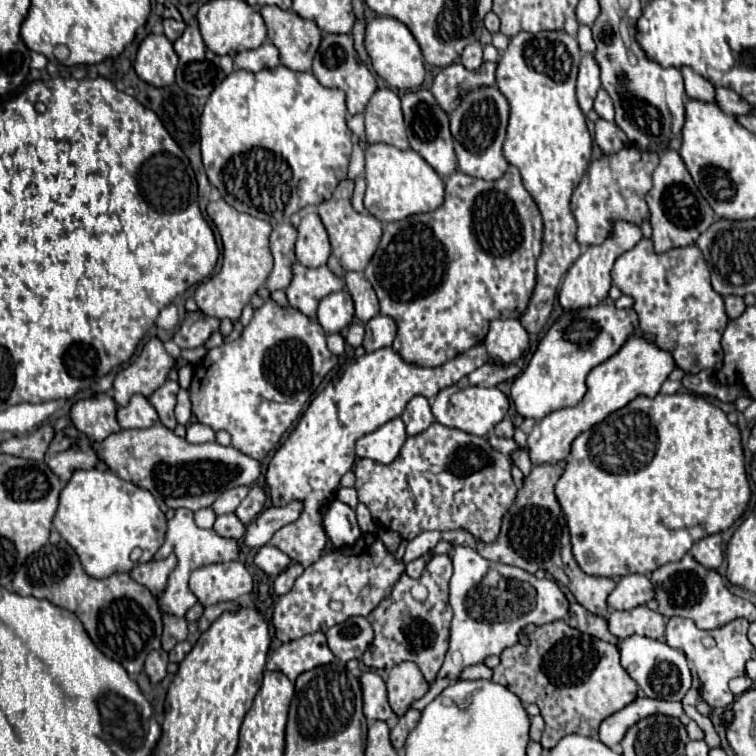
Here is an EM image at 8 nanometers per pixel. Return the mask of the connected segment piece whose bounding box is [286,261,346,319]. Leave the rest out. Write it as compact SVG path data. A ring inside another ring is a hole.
M296 261L292 267L292 281L286 289L286 297L292 309L302 311L310 319L316 319L316 307L320 299L334 291L342 291L344 287L344 279L336 277L326 265L310 269Z

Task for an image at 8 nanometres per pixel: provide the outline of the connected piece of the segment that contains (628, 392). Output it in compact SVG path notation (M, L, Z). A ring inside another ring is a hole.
M634 333L624 347L606 359L604 363L596 365L588 377L586 377L586 395L576 407L566 407L560 411L554 411L546 415L540 423L534 425L528 437L528 455L532 465L542 465L542 463L558 463L568 457L572 441L586 429L594 427L602 419L606 419L610 413L622 409L628 405L632 399L638 395L654 397L660 391L660 385L666 381L670 371L674 369L672 355L664 349L658 349L654 343L644 341L640 333Z

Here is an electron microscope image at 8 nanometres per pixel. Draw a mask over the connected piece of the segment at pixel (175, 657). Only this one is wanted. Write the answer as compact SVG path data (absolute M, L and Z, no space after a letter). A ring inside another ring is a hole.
M182 641L182 643L178 643L172 651L170 651L170 661L172 663L180 663L184 657L186 657L186 653L192 649L192 645L188 643L188 641Z

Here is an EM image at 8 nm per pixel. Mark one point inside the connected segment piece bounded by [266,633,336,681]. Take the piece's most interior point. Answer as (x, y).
(295, 657)

